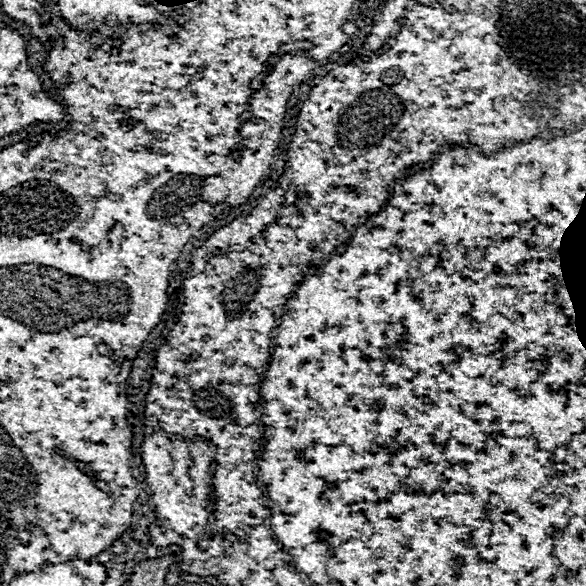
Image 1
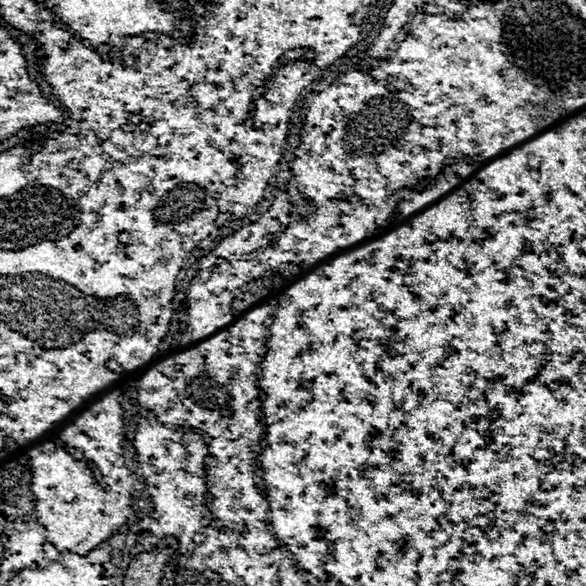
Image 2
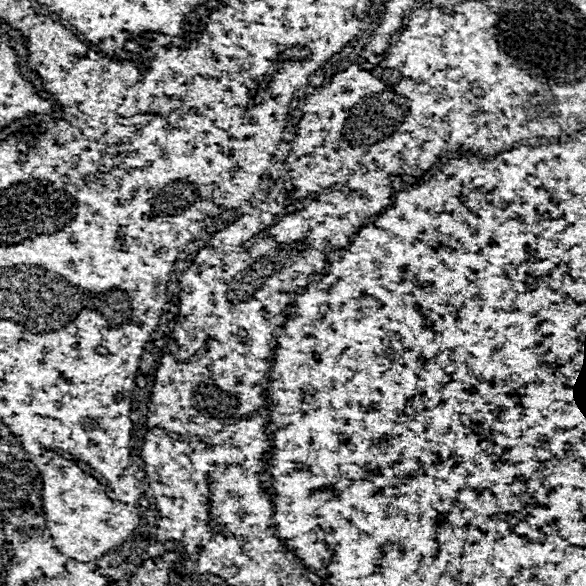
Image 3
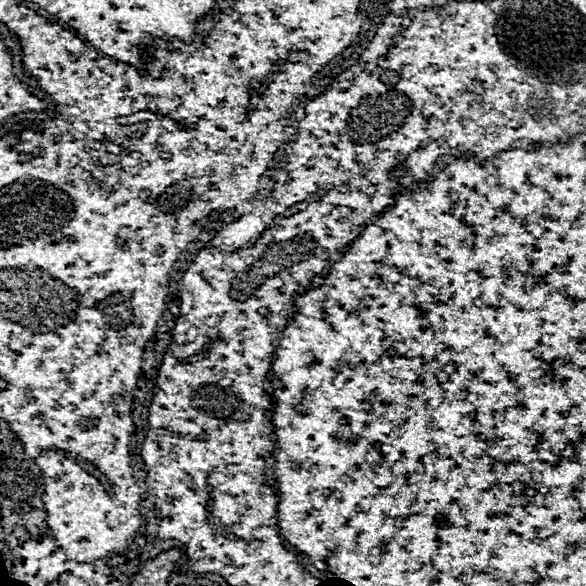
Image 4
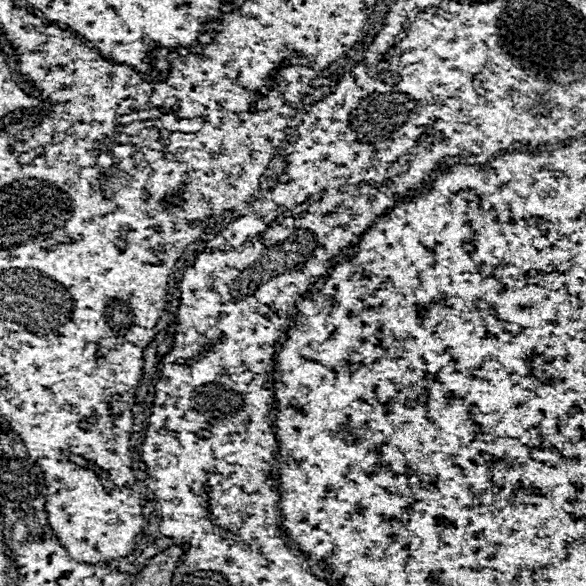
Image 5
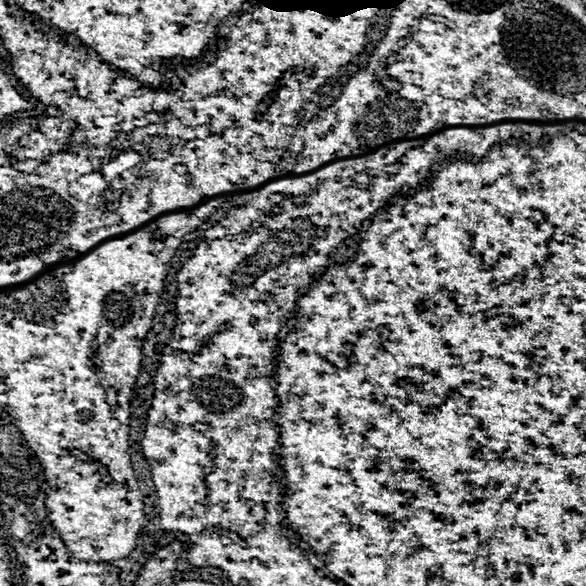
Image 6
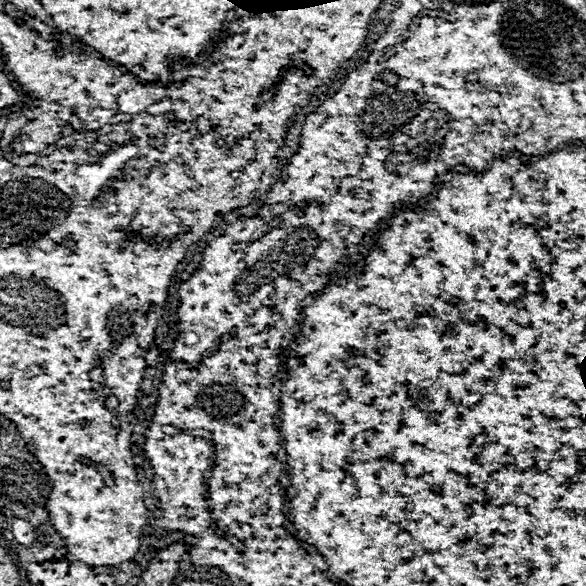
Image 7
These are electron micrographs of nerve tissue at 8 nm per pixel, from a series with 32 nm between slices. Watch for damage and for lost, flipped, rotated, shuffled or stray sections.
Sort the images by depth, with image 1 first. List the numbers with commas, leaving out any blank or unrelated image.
1, 2, 3, 4, 5, 6, 7

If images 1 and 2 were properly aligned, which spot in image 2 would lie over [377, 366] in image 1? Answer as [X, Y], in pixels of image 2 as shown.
[371, 356]

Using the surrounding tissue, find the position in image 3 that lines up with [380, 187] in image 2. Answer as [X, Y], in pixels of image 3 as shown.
[374, 177]

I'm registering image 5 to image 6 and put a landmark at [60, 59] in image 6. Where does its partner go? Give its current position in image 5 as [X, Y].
[59, 55]

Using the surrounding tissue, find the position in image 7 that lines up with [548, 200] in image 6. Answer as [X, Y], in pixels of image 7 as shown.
[550, 207]

